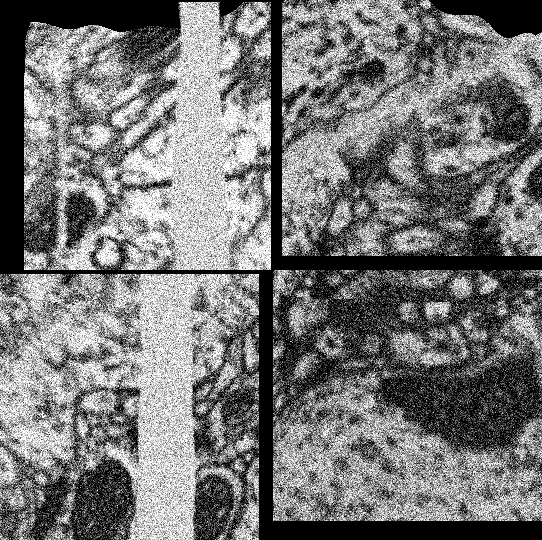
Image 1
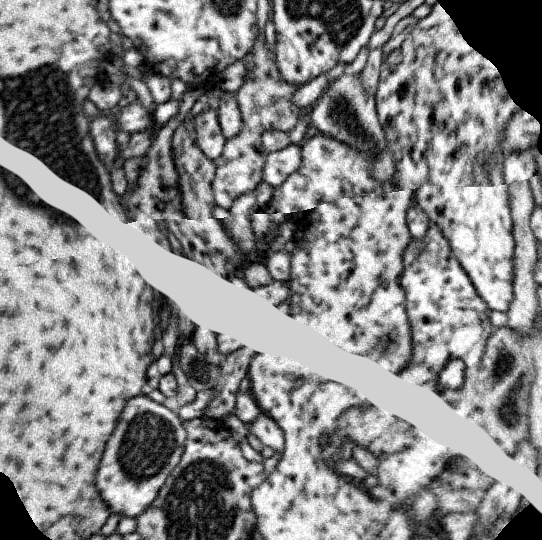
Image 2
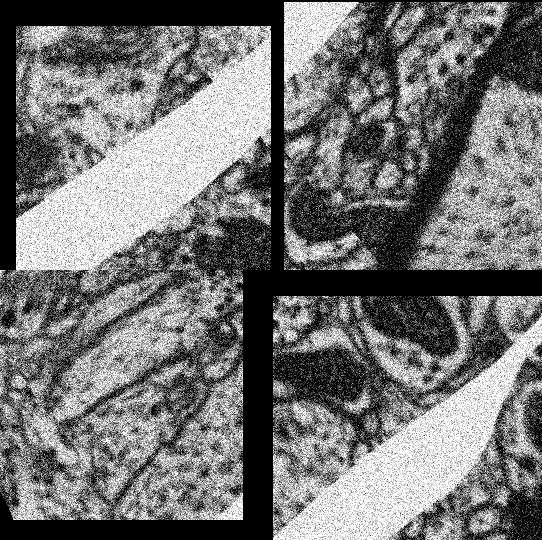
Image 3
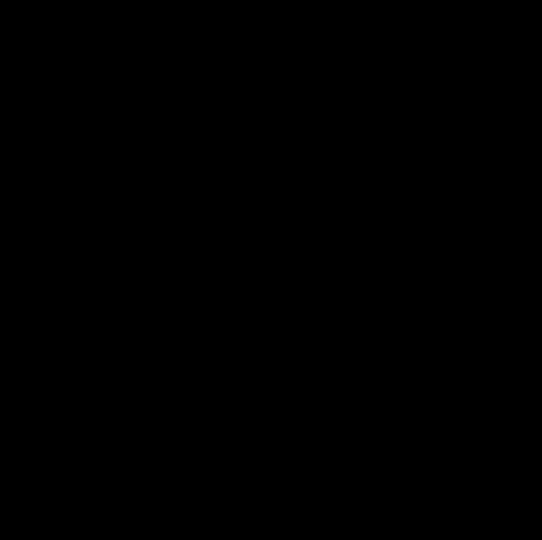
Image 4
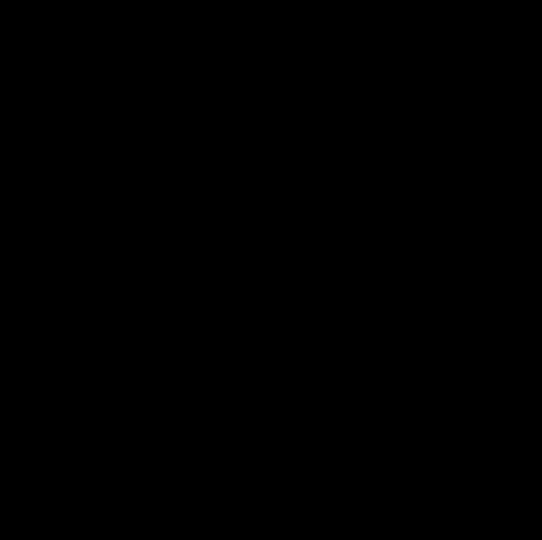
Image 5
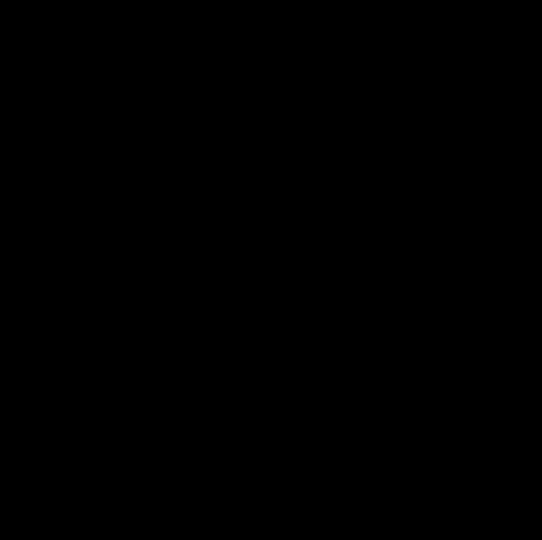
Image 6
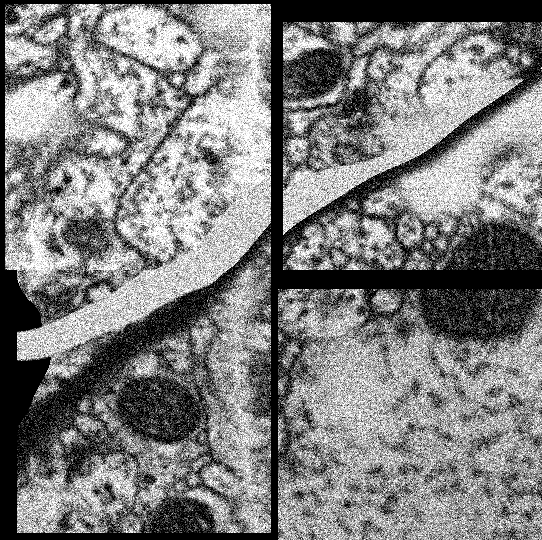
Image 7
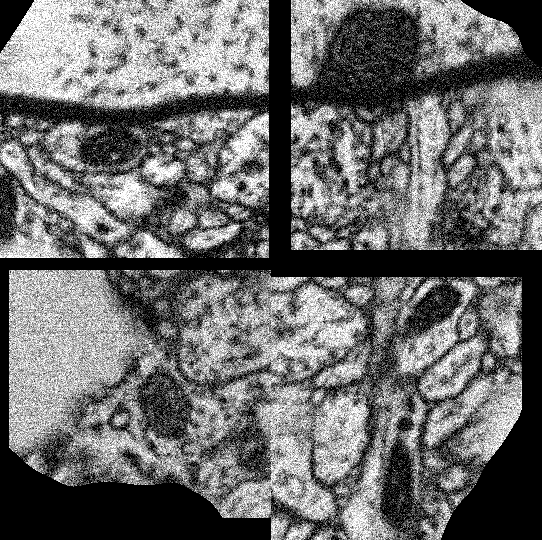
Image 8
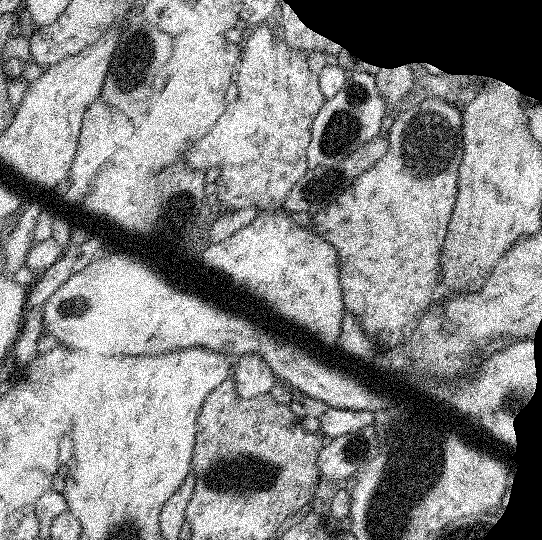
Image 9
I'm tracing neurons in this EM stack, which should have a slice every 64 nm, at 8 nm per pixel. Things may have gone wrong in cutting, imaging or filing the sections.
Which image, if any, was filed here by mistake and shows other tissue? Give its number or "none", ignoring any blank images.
9

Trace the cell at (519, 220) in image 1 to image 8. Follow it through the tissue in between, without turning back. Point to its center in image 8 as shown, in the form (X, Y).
(528, 125)

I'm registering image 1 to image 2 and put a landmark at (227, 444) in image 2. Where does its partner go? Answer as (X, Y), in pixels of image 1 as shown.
(124, 447)

